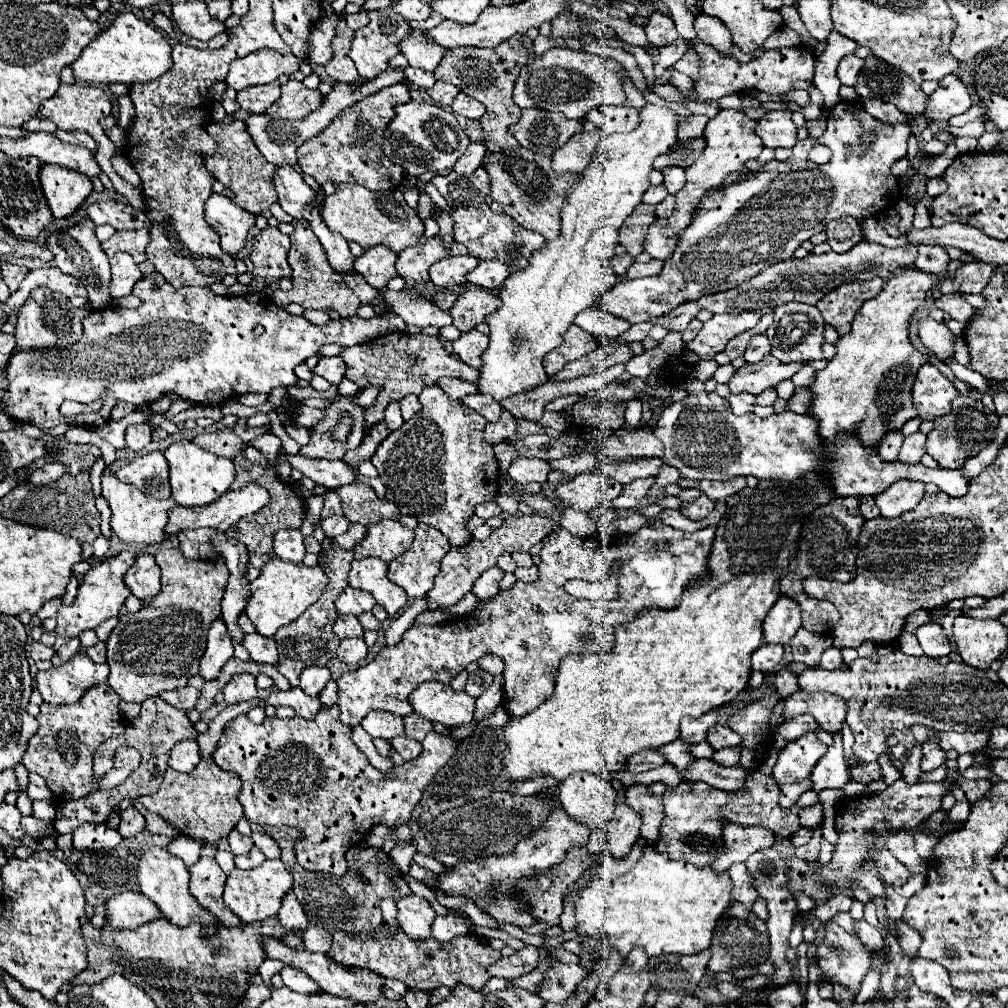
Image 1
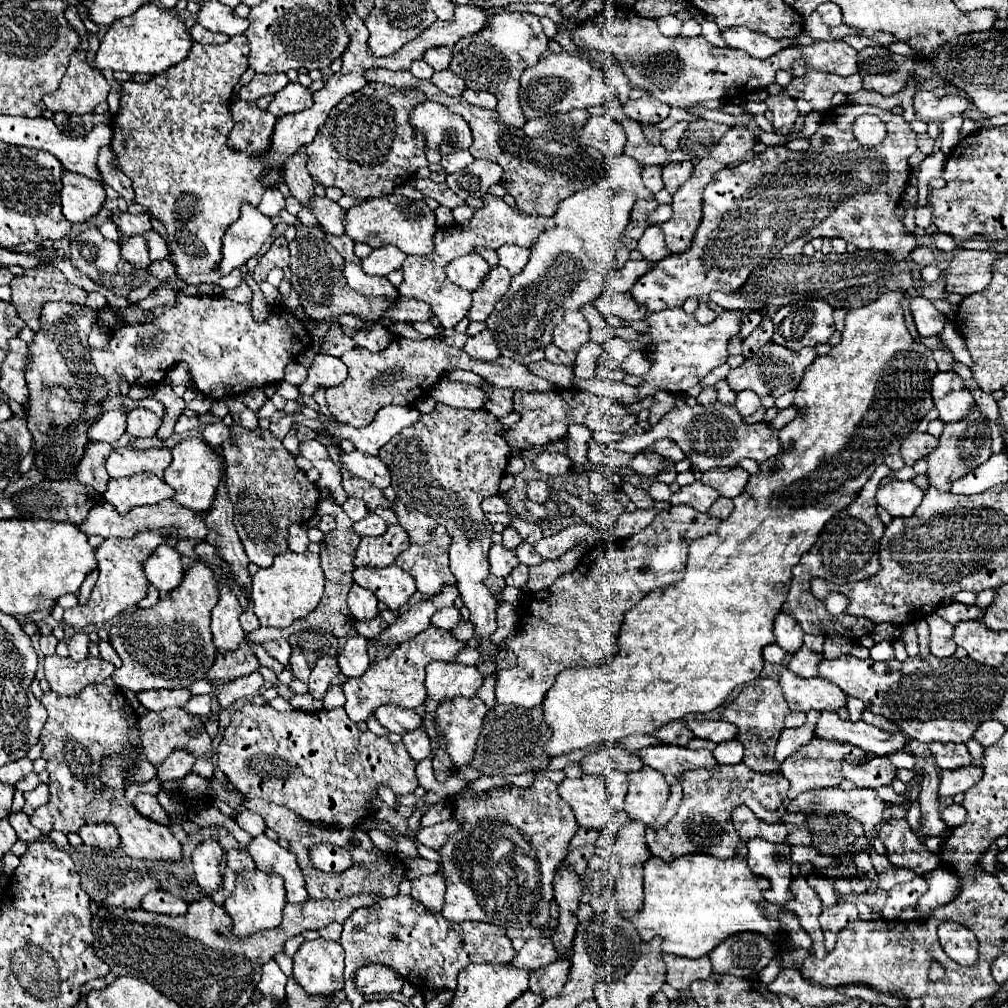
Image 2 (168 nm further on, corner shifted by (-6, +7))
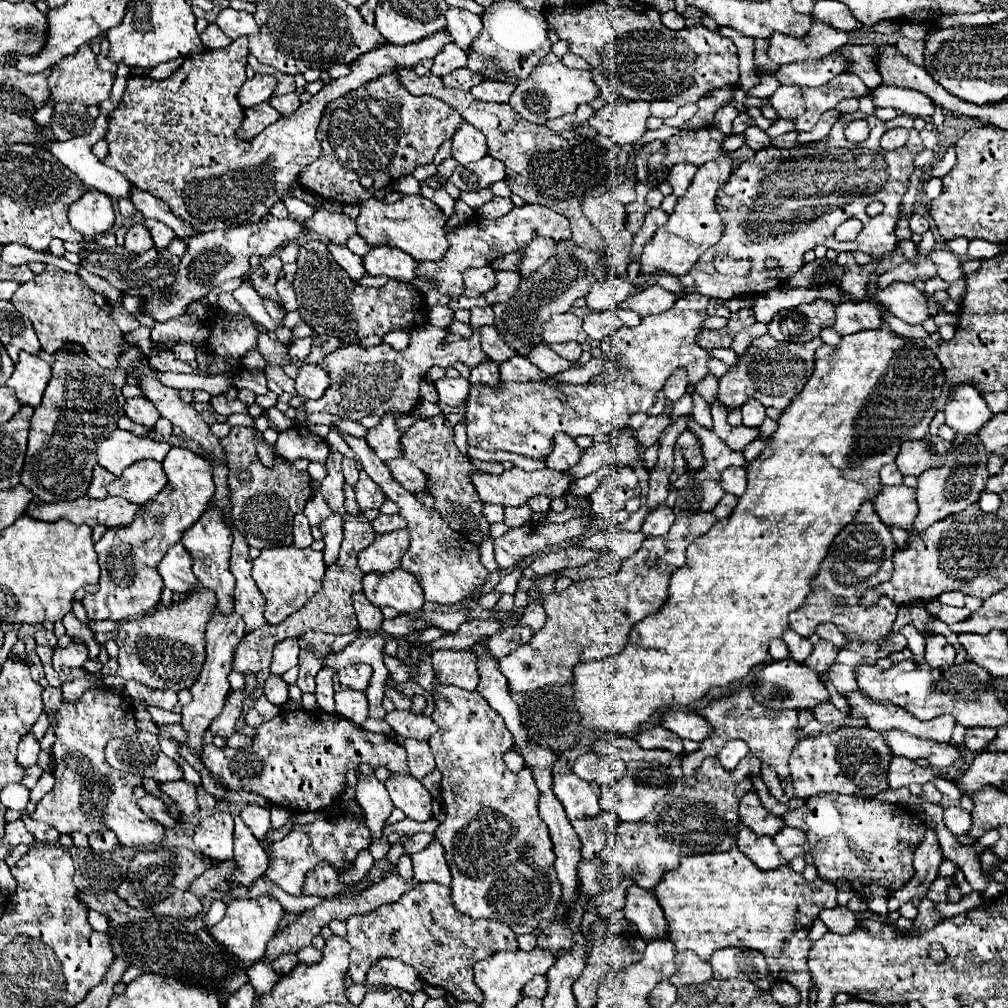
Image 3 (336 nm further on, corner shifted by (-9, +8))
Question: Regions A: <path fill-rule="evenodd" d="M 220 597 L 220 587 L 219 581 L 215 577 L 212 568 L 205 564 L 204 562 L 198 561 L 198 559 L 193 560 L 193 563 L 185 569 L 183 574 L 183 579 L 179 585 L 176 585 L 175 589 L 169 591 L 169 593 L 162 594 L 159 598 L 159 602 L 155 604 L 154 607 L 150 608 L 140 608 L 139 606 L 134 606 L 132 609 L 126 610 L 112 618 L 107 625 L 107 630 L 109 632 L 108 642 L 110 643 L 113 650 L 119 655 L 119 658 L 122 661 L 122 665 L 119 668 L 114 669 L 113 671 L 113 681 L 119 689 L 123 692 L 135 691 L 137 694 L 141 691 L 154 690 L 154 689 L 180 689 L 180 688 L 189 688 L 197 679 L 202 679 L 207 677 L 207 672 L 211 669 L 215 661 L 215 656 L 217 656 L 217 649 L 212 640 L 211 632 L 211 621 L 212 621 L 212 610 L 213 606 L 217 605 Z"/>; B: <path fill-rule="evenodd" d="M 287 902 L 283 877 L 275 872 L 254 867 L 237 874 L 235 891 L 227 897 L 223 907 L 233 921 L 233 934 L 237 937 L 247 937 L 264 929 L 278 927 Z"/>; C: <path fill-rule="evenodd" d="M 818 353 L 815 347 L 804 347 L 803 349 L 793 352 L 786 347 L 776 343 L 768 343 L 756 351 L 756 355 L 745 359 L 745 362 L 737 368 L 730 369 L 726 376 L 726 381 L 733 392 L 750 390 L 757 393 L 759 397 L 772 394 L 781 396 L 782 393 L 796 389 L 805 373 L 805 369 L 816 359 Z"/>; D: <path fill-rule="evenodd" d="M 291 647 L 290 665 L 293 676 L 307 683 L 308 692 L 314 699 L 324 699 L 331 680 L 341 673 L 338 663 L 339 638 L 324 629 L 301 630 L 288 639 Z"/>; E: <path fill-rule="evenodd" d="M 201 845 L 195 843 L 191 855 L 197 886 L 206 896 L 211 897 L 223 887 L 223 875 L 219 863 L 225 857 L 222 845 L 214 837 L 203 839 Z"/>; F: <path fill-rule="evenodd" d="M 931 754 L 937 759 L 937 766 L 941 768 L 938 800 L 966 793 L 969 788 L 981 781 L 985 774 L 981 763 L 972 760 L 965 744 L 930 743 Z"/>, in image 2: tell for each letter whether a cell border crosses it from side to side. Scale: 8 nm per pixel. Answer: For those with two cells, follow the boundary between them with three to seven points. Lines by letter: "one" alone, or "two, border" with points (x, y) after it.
A: one
B: one
C: one
D: two, border (337, 656), (335, 654), (322, 656), (312, 666), (307, 683)
E: one
F: two, border (974, 762), (968, 766), (943, 770)

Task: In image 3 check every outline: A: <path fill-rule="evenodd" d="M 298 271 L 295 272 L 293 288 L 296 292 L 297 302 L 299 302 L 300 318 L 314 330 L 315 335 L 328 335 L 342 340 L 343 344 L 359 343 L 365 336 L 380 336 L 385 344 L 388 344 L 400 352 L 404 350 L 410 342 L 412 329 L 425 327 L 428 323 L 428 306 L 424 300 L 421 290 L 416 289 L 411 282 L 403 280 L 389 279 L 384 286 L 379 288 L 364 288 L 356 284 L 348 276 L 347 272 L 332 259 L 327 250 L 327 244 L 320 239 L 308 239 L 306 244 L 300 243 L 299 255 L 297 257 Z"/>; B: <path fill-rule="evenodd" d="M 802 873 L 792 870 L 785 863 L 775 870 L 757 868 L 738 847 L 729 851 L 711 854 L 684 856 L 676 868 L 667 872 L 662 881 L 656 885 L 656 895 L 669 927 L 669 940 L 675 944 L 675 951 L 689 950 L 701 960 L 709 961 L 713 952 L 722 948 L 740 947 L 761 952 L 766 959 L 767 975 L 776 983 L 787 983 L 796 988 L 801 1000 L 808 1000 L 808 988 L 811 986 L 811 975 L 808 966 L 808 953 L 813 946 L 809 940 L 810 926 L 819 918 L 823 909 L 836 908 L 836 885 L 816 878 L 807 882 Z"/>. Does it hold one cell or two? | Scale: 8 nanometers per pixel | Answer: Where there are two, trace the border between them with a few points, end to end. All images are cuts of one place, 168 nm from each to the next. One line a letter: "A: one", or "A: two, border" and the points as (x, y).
A: two, border (410, 331), (408, 329), (395, 329), (381, 336)
B: one

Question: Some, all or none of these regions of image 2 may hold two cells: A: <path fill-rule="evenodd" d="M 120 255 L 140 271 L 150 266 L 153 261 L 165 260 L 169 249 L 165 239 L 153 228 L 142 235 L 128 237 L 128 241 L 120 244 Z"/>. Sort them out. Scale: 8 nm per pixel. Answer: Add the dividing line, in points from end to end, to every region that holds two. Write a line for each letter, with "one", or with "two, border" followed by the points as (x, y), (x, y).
A: two, border (142, 235), (147, 249), (151, 262)

